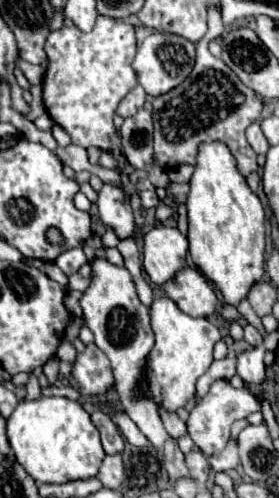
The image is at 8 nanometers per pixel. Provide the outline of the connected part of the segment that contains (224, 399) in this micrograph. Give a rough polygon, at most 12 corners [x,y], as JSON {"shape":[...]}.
{"shape":[[216,380],[188,418],[206,454],[222,452],[236,420],[260,412],[260,398]]}

